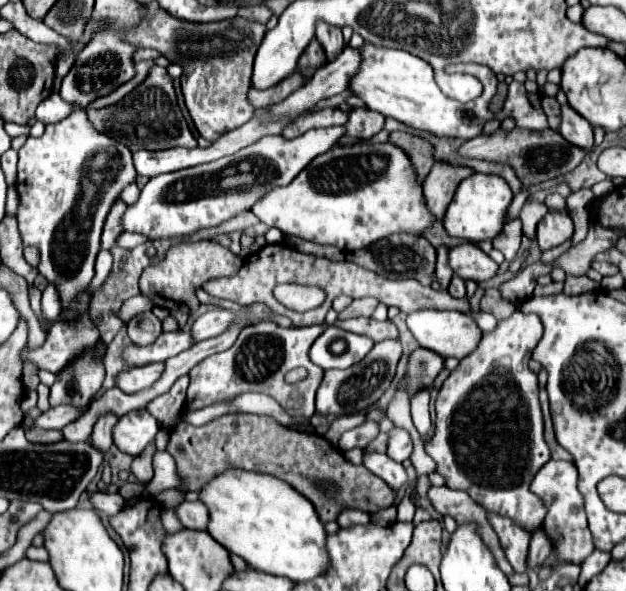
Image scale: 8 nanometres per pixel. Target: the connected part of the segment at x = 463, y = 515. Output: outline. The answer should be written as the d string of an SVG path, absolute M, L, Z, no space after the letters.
M431 487L427 491L427 497L429 497L429 503L433 505L433 509L441 517L451 515L457 521L457 525L477 523L477 527L481 527L481 539L485 539L485 545L489 547L489 551L493 551L493 557L495 557L495 563L499 565L499 569L505 575L513 573L513 569L507 563L505 553L499 545L499 539L487 521L487 511L479 503L475 503L465 491L457 491L457 489L449 489L449 487Z

